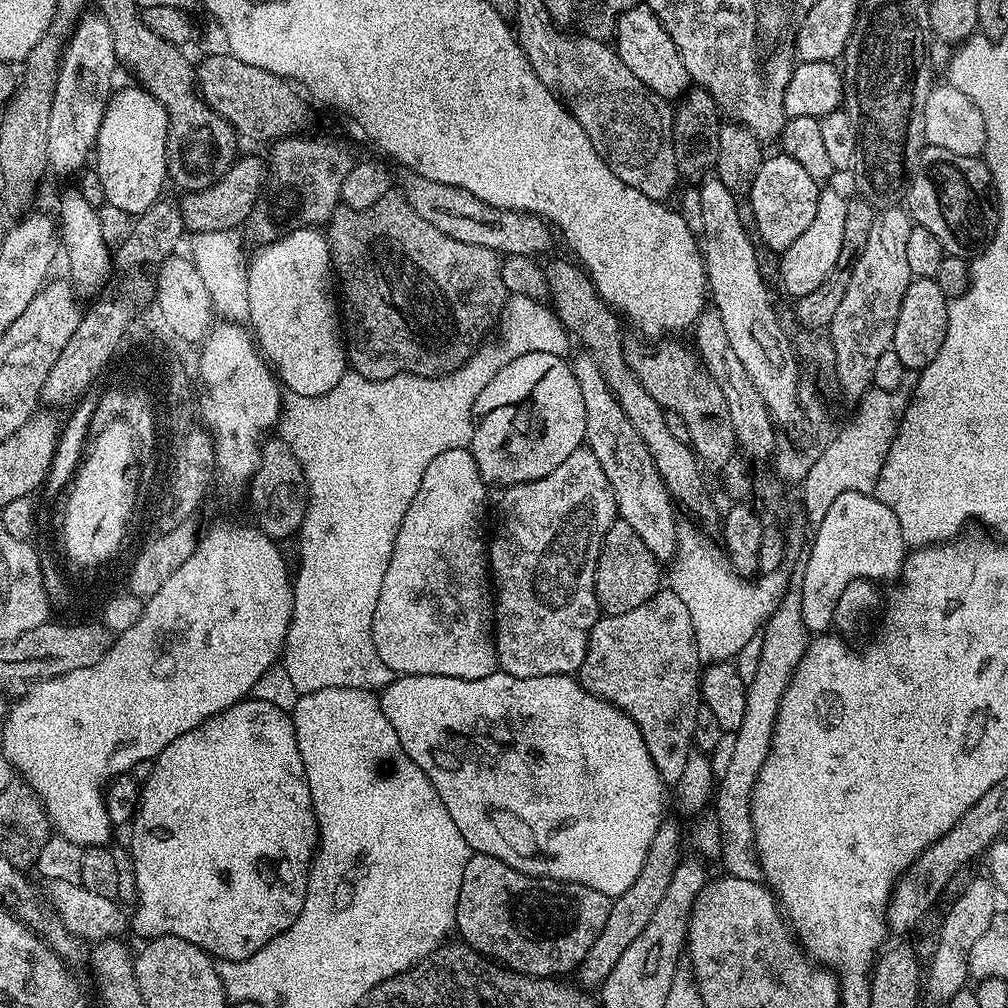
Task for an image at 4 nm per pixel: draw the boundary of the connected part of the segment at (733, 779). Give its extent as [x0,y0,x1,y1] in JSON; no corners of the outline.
[714,590,810,884]

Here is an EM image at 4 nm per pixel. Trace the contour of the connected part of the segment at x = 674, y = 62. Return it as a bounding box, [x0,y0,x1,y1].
[614,2,690,102]

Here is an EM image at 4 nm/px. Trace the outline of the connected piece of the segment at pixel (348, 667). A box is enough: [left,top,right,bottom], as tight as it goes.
[278,295,570,696]

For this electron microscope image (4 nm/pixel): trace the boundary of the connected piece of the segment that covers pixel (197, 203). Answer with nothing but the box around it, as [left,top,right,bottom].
[179,155,266,233]

